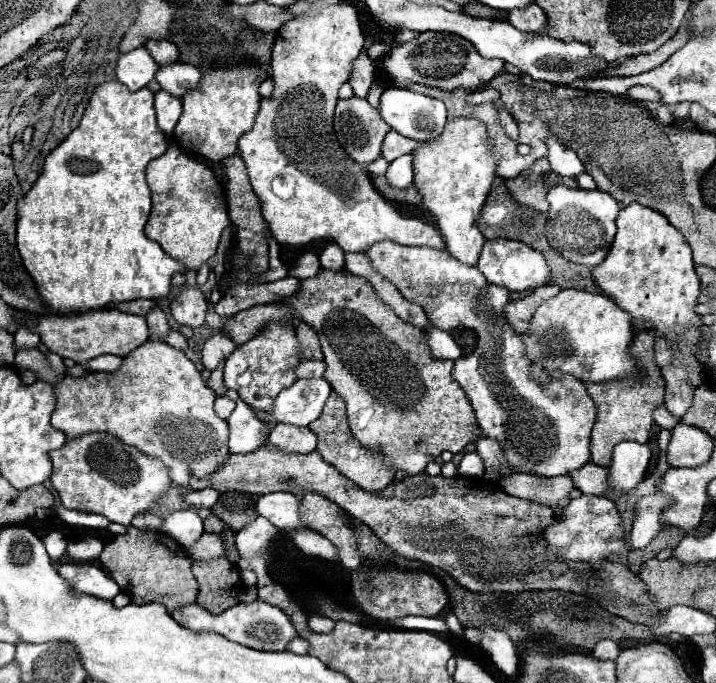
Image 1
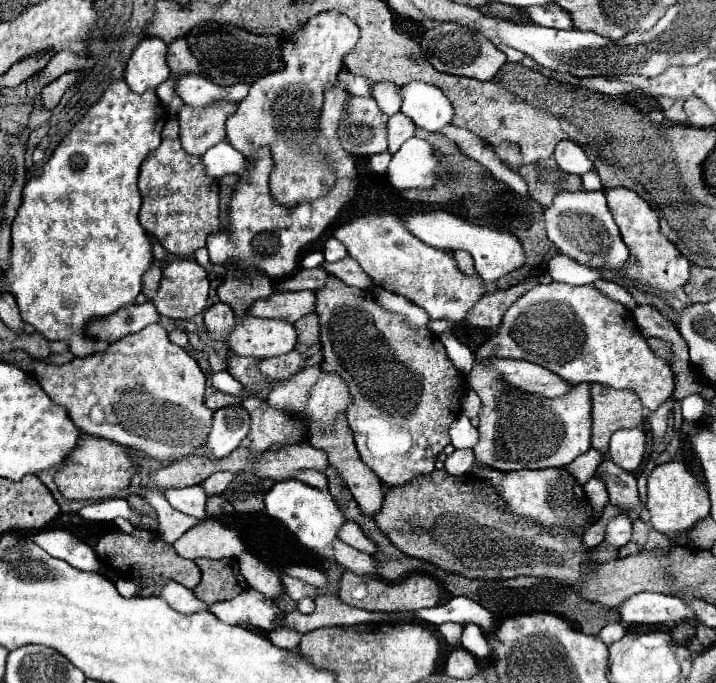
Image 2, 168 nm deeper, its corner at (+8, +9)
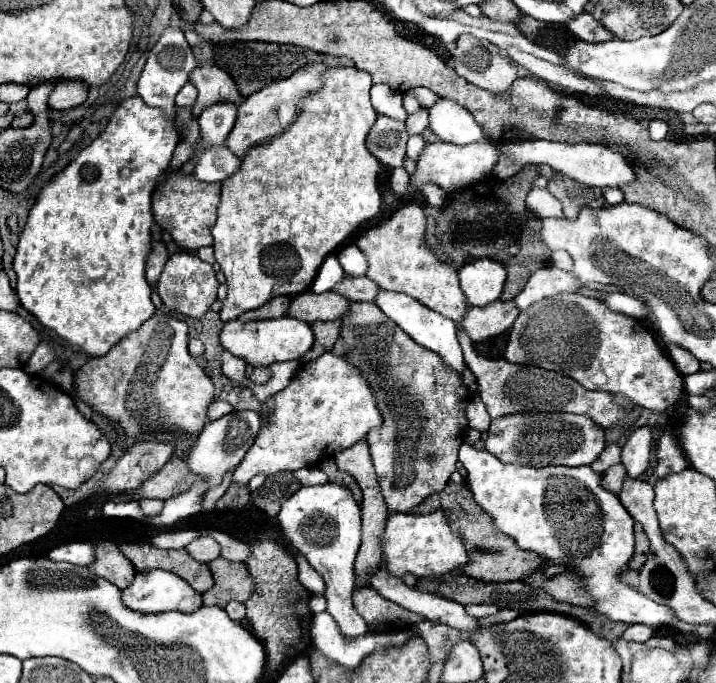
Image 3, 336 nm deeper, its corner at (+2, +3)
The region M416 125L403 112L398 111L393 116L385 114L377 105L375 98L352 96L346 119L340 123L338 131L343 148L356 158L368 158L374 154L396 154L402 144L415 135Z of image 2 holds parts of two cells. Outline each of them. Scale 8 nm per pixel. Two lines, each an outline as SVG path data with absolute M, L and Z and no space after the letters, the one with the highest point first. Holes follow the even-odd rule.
M352 96L348 115L340 123L338 131L343 148L356 158L388 152L389 118L375 98Z
M403 112L390 116L387 123L389 154L396 154L402 144L415 135L415 130L416 125Z

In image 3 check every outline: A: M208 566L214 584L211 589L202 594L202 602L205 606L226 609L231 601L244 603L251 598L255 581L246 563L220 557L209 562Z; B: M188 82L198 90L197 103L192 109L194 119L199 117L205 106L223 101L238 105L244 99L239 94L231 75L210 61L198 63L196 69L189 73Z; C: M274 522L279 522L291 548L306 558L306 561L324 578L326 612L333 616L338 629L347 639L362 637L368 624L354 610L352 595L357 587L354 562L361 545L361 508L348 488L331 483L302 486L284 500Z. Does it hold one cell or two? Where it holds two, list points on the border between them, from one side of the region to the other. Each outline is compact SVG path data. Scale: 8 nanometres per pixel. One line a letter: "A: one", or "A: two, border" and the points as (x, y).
A: one
B: one
C: one

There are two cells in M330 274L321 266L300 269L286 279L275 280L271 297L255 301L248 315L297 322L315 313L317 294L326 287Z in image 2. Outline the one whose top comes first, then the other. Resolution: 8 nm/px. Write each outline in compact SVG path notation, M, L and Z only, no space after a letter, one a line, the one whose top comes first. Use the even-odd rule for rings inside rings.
M321 266L313 269L300 269L286 279L275 280L276 291L300 291L311 290L319 291L326 287L327 279L330 279L330 274Z
M274 291L271 297L255 301L248 315L297 322L315 313L316 291Z

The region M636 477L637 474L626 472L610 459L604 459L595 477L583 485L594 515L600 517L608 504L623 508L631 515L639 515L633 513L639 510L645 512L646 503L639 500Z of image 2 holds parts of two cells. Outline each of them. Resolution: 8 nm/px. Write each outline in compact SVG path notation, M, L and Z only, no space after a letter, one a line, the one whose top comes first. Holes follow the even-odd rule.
M606 458L599 466L595 477L605 483L609 504L623 508L631 515L639 515L633 513L639 510L642 510L642 513L645 512L646 503L643 504L639 500L637 474L622 470L617 464Z
M590 478L586 484L583 485L584 493L592 504L592 510L596 517L600 517L605 509L605 506L609 504L608 491L604 482L600 478Z

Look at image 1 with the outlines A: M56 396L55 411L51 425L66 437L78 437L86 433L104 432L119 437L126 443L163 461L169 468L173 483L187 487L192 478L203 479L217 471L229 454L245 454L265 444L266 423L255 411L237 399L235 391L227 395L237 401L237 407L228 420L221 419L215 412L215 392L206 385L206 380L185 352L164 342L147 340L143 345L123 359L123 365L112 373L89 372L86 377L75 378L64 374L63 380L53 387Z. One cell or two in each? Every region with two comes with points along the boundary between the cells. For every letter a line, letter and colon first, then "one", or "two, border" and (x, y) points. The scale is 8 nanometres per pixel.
A: two, border (228, 420), (227, 446), (230, 453)

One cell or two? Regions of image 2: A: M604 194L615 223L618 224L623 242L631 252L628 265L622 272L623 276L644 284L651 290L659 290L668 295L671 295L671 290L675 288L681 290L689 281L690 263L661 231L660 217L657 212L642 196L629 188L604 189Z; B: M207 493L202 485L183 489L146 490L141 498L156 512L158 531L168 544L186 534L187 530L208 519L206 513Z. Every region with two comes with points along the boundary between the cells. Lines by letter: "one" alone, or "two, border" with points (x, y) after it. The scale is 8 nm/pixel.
A: one
B: two, border (164, 491), (165, 499), (173, 507), (201, 519)

